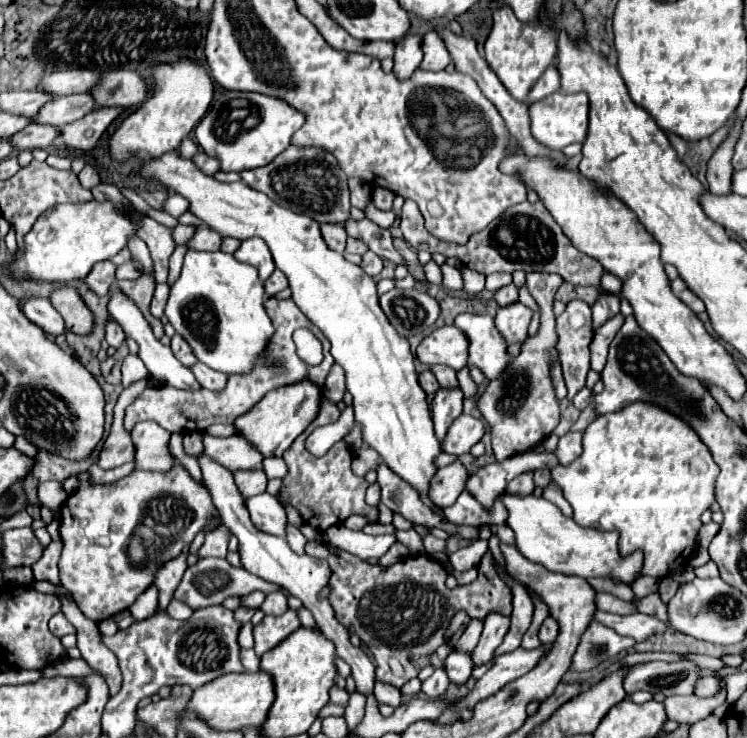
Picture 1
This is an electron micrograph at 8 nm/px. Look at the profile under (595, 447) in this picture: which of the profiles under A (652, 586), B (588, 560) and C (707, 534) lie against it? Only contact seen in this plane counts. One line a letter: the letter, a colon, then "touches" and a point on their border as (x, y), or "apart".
A: touches (650, 576)
B: touches (617, 542)
C: touches (697, 535)

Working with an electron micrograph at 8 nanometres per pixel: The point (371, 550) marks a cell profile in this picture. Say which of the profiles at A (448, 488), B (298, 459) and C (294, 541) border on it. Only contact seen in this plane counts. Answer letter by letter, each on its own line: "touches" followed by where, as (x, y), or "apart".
A: apart
B: touches (331, 526)
C: apart

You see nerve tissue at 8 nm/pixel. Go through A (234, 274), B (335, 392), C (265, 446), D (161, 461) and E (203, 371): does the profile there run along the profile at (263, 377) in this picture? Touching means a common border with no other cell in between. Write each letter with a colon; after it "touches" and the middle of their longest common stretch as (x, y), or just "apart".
A: touches (266, 343)
B: touches (327, 375)
C: touches (276, 389)
D: touches (153, 421)
E: touches (218, 389)

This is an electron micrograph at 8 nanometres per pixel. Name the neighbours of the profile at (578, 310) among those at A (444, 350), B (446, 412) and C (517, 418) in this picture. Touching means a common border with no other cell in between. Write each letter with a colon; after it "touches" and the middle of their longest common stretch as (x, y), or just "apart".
A: apart
B: apart
C: touches (556, 336)

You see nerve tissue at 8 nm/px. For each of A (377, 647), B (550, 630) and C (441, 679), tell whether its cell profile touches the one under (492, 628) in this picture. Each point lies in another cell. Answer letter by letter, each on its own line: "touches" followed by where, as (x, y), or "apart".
A: touches (497, 611)
B: apart
C: apart

